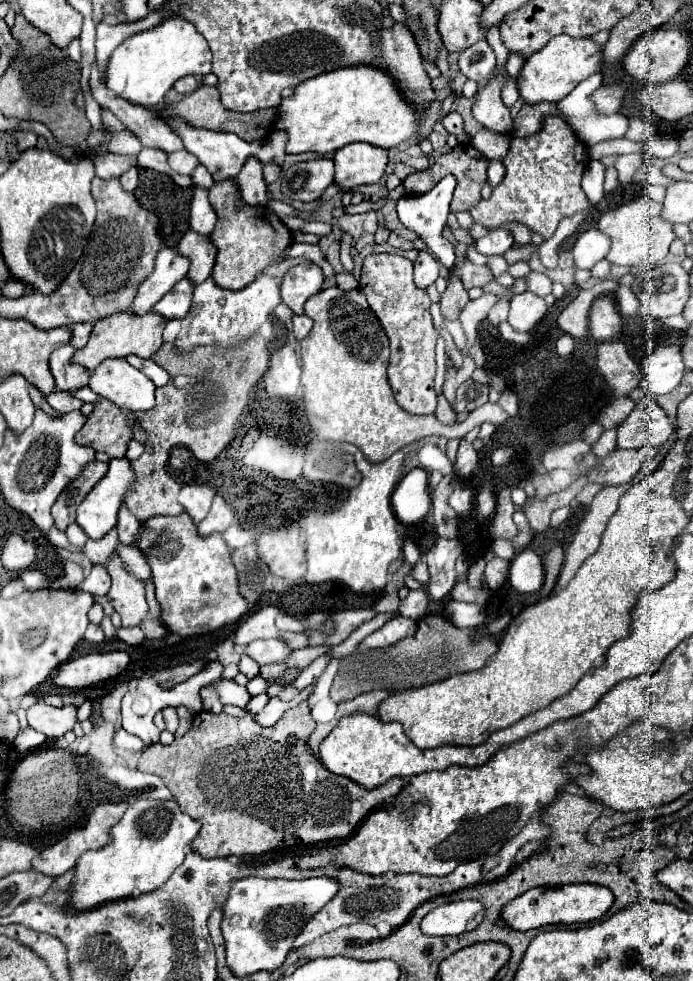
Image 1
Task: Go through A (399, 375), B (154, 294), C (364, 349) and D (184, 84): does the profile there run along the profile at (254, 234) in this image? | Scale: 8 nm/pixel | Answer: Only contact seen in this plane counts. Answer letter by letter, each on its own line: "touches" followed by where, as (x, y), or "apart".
A: apart
B: apart
C: apart
D: apart

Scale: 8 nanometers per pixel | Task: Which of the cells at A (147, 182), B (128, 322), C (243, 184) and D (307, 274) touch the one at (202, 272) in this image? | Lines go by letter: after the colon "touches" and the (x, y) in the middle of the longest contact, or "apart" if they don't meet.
A: touches (181, 238)
B: apart
C: apart
D: apart

